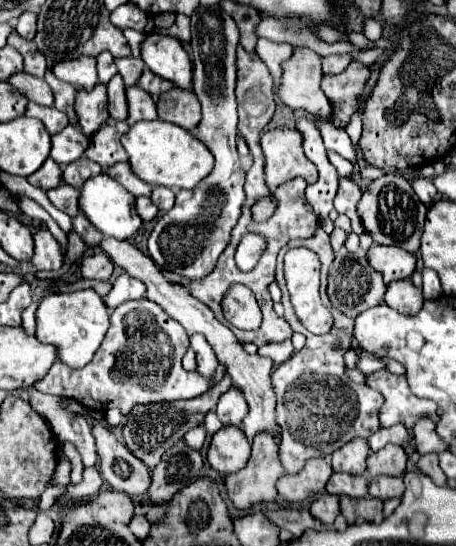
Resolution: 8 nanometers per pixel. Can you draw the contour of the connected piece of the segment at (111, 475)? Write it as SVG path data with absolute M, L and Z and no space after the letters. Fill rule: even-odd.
M94 424L92 434L96 440L96 454L100 458L100 474L112 486L112 490L130 496L146 494L152 484L150 470L130 454L130 450L108 426Z

